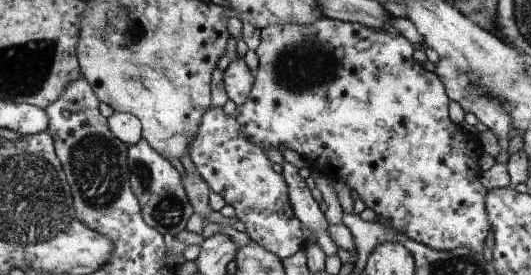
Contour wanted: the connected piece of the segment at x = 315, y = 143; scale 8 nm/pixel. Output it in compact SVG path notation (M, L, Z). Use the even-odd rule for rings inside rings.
M322 17L311 24L278 23L261 29L261 40L255 50L259 57L259 66L255 83L251 89L248 101L237 106L239 124L244 135L256 145L270 147L276 155L285 149L292 149L301 155L320 175L326 175L331 180L346 182L351 189L358 192L359 198L368 209L373 209L384 222L390 223L396 230L401 230L410 239L426 244L435 250L448 251L456 248L468 248L476 253L483 253L488 233L492 227L485 206L487 189L480 182L482 168L480 158L484 154L482 144L477 134L468 132L460 124L454 124L448 116L448 102L445 85L436 72L430 72L414 60L414 47L402 34L394 31L375 30L356 22L345 22L328 17Z

